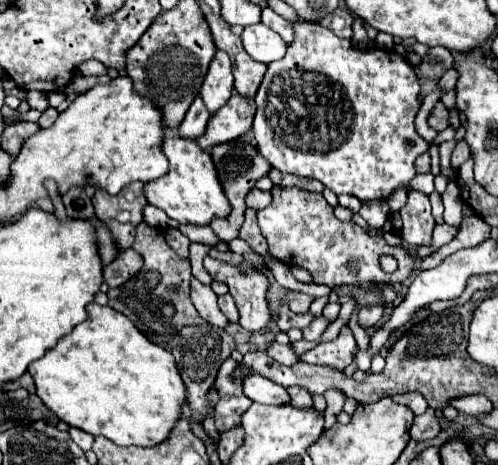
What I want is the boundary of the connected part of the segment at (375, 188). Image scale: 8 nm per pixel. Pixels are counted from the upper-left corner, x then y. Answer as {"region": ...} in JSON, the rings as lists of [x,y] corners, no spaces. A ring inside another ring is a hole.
{"region":[[[292,23],[292,27],[294,41],[288,43],[282,59],[268,65],[254,97],[258,105],[254,135],[260,155],[282,173],[318,179],[336,195],[350,193],[360,201],[388,199],[398,187],[408,187],[416,177],[416,157],[430,146],[414,127],[414,117],[420,109],[420,85],[414,69],[398,53],[376,47],[362,51],[318,23]],[[406,139],[412,139],[414,145],[410,147]]]}

